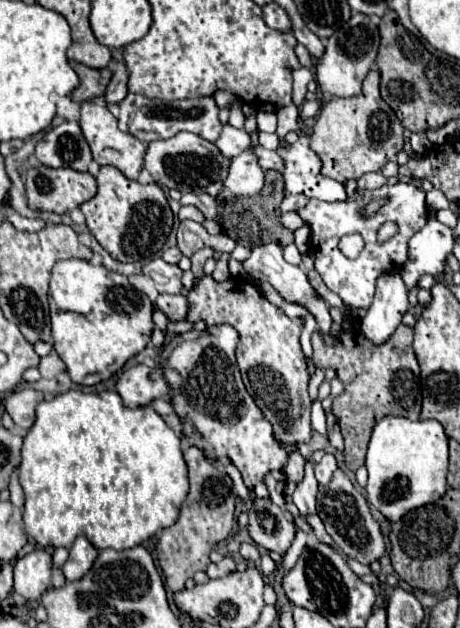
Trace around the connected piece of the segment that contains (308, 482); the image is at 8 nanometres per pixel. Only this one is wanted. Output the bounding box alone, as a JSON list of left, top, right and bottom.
[293,459,317,513]

